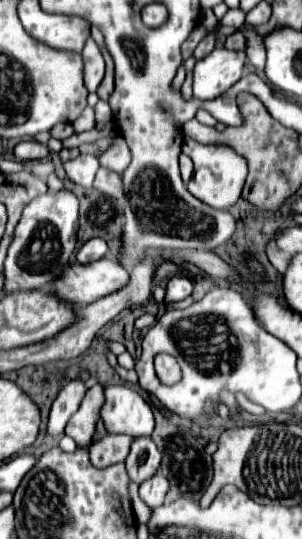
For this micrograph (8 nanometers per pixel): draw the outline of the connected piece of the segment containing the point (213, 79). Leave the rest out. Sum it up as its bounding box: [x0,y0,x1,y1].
[194,48,246,100]

